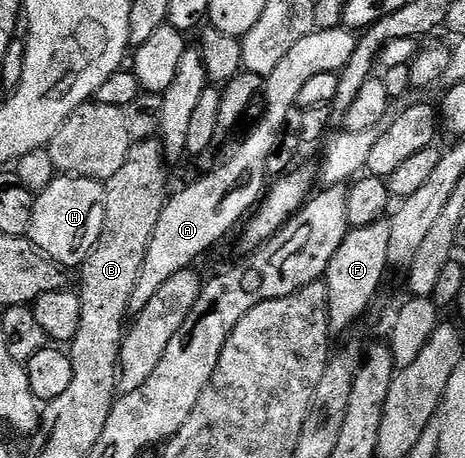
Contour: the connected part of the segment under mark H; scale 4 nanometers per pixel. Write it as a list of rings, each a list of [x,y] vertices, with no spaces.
[[[57,177],[45,191],[35,196],[32,205],[32,244],[43,255],[65,269],[79,268],[86,261],[104,220],[104,188],[95,179]]]

